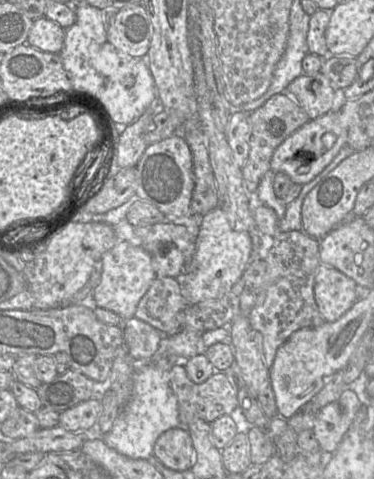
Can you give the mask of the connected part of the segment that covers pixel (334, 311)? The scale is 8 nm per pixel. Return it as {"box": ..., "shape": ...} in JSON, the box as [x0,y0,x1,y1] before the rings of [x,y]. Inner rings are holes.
{"box":[314,264,358,322],"shape":[[[320,264],[314,281],[314,299],[325,322],[335,322],[358,300],[358,285],[339,270]]]}

